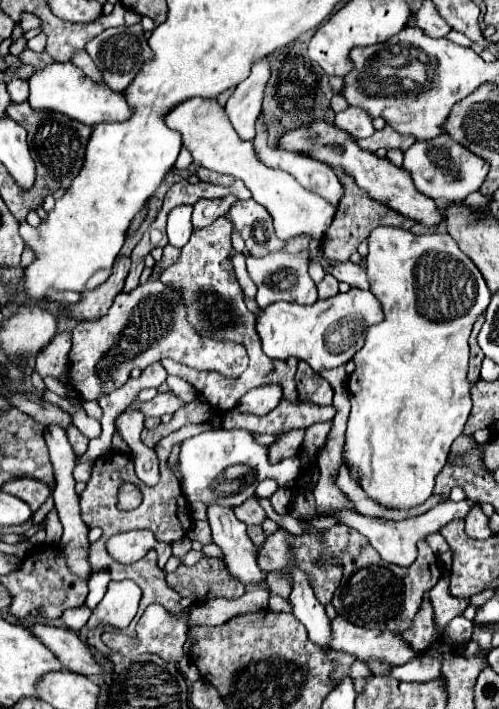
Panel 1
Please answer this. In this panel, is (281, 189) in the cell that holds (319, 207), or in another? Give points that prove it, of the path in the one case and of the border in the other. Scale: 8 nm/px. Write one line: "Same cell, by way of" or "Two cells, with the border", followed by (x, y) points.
Same cell, by way of (300, 200)

